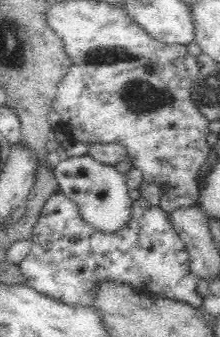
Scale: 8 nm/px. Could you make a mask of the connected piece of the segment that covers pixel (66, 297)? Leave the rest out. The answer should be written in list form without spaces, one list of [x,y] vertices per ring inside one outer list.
[[[59,191],[42,206],[32,237],[33,246],[19,264],[21,274],[35,291],[65,305],[96,309],[94,291],[103,282],[127,284],[139,294],[183,302],[193,308],[203,303],[195,290],[198,278],[190,271],[188,250],[169,215],[142,198],[132,201],[131,218],[121,230],[103,232],[85,223],[75,201]]]

